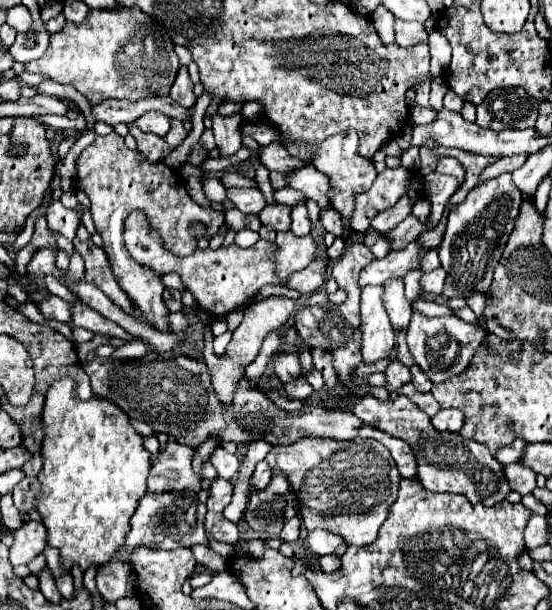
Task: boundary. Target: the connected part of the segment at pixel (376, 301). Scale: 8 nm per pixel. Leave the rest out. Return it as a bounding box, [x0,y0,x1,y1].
[362,286,396,364]

